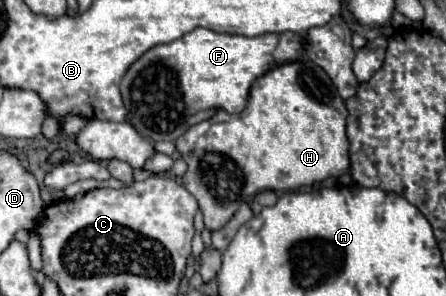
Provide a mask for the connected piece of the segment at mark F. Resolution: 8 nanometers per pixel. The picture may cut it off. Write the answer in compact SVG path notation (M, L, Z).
M194 28L192 32L184 34L182 38L170 44L158 44L150 48L128 68L120 84L122 100L128 110L128 120L138 130L138 134L142 134L152 142L160 140L174 142L180 134L184 134L184 130L216 114L218 108L226 112L244 110L252 82L276 64L302 58L302 52L304 52L304 38L294 32L262 34L248 38L234 34L218 34L208 28Z

